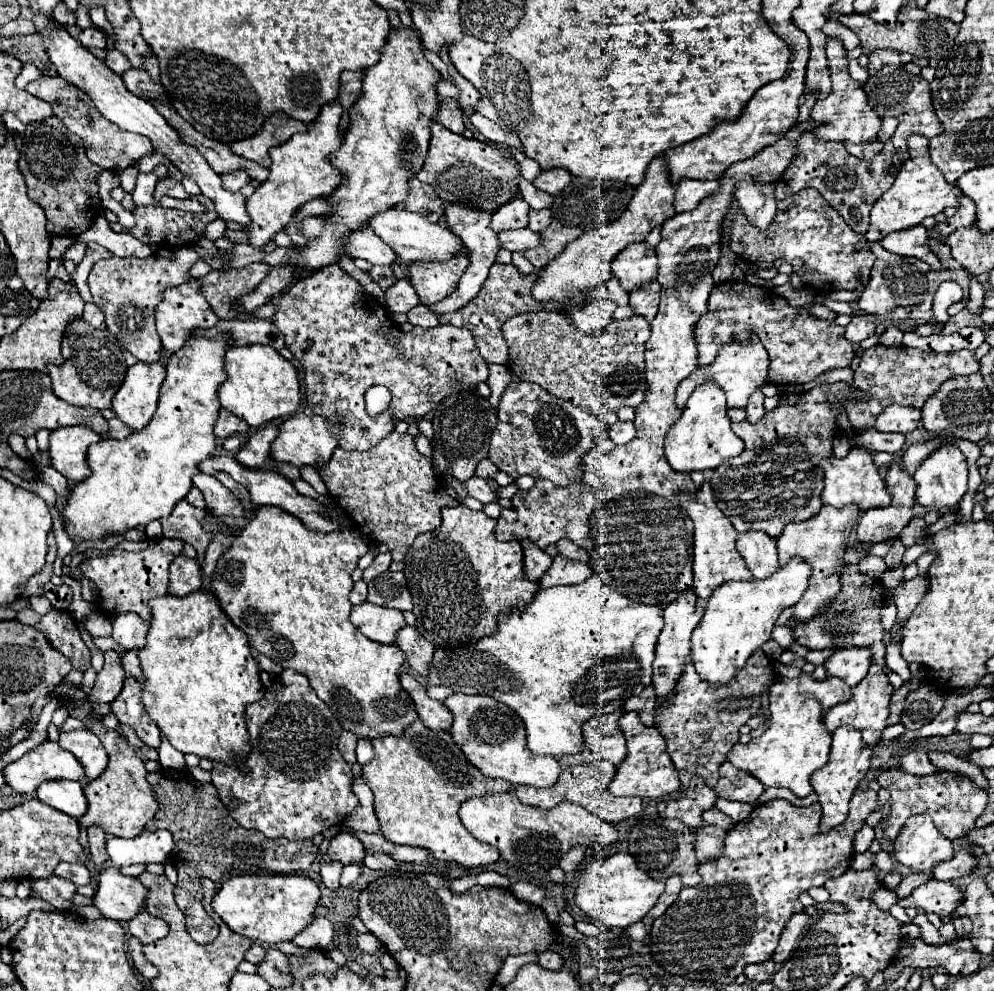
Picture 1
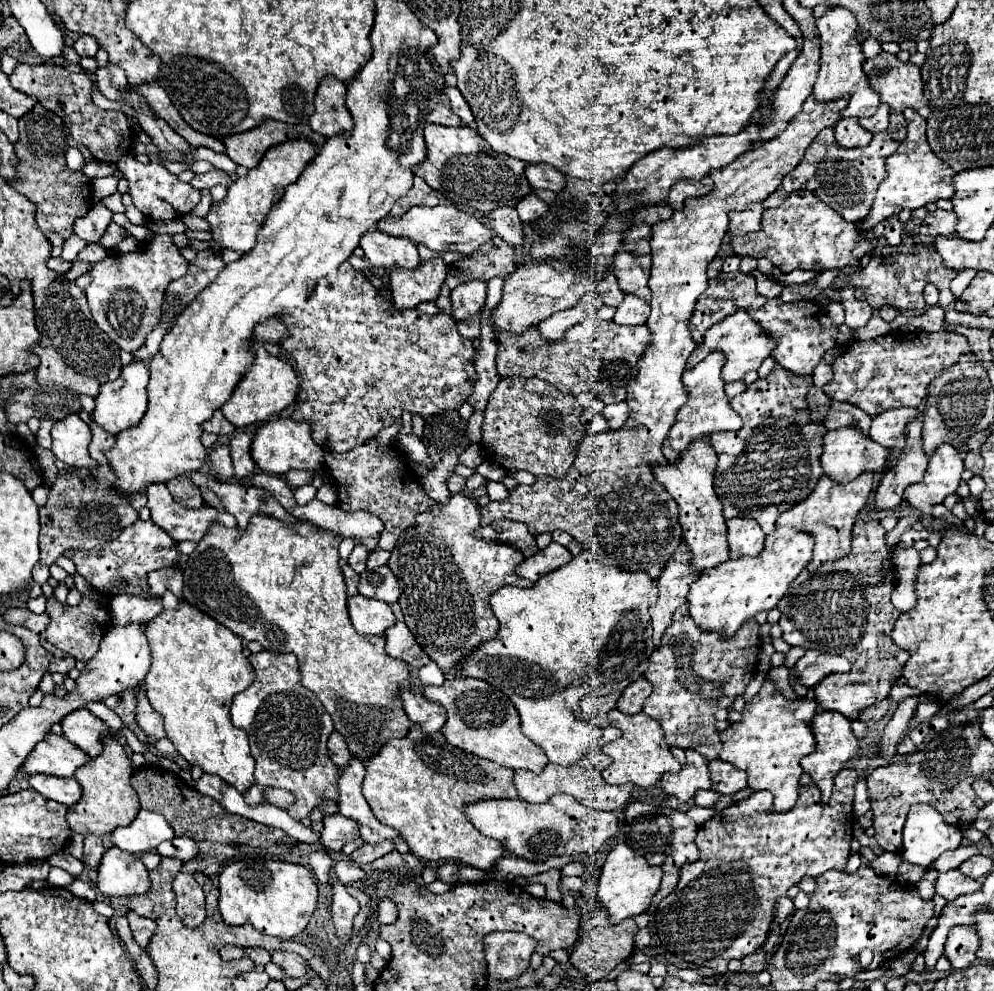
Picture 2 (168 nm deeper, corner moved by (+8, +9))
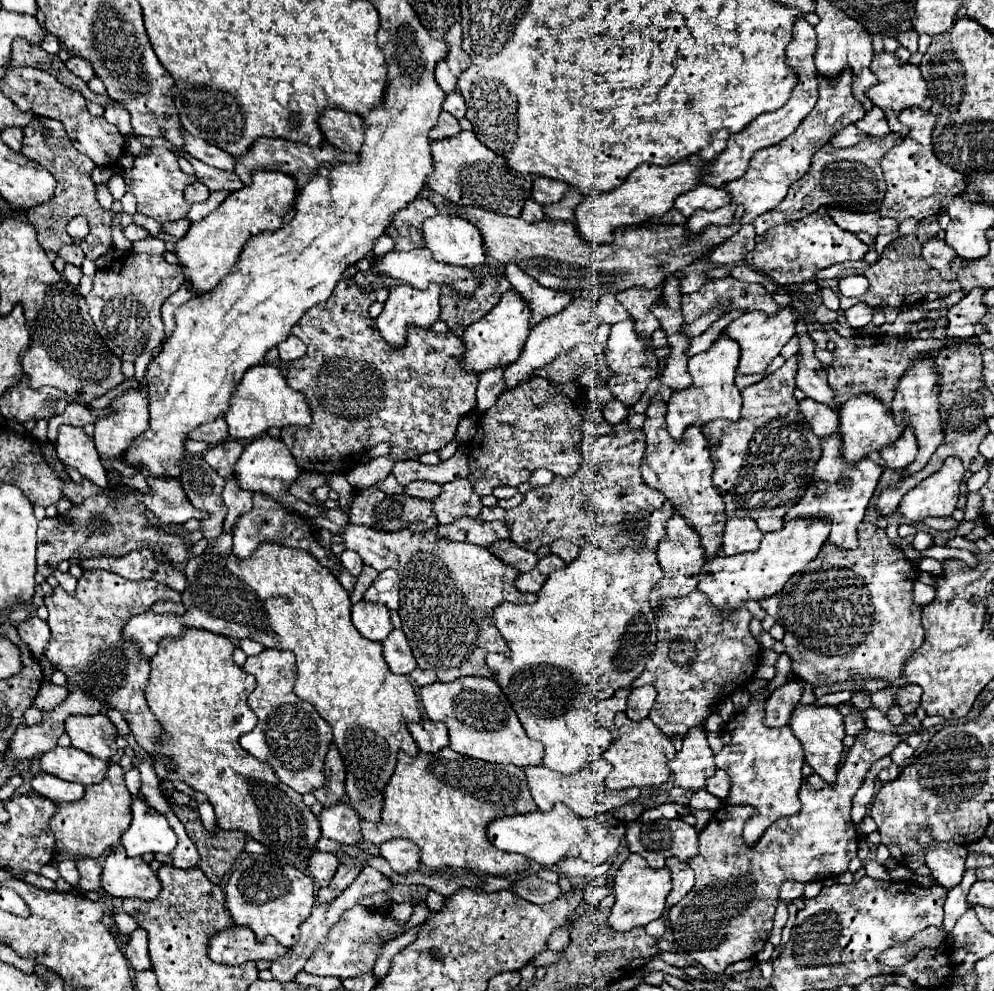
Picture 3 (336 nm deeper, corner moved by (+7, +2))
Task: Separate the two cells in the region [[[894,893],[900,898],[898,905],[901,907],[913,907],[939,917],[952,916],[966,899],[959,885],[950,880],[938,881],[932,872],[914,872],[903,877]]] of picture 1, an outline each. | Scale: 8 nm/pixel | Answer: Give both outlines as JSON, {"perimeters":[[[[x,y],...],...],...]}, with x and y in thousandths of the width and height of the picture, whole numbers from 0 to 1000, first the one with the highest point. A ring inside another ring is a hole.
{"perimeters":[[[[920,880],[912,885],[908,885],[904,895],[899,899],[905,907],[914,906],[918,903],[919,898],[923,895],[934,891],[938,886],[940,886],[938,880]]],[[[938,886],[934,891],[919,898],[914,906],[905,907],[903,913],[928,918],[931,922],[941,921],[945,925],[953,925],[953,923],[958,924],[971,907],[971,900],[965,896],[965,893],[957,891],[956,888],[944,889]]]]}

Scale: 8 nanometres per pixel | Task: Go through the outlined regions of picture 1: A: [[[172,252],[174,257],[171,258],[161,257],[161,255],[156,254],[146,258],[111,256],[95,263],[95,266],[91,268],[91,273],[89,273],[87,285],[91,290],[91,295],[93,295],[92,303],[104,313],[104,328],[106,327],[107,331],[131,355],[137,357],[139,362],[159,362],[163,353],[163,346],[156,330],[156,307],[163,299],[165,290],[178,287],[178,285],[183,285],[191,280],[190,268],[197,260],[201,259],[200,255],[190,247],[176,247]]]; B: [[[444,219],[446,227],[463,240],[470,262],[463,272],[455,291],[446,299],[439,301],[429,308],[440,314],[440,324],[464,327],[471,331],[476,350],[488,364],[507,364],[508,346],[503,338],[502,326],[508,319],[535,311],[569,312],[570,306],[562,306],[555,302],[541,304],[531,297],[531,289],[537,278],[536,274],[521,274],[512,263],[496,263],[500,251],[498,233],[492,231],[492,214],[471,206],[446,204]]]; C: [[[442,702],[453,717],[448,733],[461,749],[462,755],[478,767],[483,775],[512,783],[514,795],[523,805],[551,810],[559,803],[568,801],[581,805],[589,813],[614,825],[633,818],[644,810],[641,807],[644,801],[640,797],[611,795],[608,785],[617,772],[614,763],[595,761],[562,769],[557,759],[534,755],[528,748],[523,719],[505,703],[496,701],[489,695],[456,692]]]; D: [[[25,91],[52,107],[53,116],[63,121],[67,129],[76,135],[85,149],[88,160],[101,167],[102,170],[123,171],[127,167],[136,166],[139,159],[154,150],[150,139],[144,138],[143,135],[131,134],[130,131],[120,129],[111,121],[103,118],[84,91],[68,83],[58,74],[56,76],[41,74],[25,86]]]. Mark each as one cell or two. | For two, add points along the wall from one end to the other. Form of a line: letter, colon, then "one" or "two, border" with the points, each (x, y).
A: one
B: two, border (495, 263), (489, 268), (486, 279), (469, 302), (456, 310), (440, 314)
C: two, border (562, 769), (556, 781), (550, 787), (538, 787), (529, 784), (517, 784), (514, 786)
D: one

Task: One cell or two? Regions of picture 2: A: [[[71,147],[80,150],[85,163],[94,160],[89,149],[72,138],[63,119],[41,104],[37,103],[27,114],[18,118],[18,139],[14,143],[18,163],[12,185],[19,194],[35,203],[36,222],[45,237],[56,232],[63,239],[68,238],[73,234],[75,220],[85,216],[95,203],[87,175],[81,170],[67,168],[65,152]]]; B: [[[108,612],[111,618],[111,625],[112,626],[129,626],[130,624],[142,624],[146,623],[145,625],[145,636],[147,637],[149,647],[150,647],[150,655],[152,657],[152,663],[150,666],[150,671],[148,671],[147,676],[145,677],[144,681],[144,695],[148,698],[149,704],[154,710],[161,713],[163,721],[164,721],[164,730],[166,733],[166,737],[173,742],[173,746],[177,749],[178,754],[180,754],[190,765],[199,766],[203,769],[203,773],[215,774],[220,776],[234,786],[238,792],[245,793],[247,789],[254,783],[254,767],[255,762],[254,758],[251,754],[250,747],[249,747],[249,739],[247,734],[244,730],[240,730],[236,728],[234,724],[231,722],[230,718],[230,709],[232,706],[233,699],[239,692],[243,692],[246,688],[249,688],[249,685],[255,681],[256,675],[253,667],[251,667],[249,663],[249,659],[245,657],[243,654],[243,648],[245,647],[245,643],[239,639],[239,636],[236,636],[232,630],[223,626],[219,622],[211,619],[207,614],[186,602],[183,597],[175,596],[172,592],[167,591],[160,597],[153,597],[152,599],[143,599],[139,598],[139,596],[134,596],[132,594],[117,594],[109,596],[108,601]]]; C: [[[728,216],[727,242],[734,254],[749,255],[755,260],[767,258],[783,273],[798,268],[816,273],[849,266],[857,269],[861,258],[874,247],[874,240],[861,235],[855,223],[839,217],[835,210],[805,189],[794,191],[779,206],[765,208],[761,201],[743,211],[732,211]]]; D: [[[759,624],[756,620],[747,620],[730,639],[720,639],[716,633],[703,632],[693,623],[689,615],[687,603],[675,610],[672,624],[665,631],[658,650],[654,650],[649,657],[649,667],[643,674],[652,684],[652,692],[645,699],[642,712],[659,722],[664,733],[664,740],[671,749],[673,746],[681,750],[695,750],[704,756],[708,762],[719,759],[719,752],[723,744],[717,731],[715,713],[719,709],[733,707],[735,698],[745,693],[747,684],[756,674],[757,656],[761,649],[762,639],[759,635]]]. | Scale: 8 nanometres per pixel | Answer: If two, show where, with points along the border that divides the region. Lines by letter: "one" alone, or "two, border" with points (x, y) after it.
A: one
B: two, border (160, 597), (162, 610), (146, 623)
C: two, border (766, 208), (763, 211), (761, 227), (759, 229), (729, 237)
D: one

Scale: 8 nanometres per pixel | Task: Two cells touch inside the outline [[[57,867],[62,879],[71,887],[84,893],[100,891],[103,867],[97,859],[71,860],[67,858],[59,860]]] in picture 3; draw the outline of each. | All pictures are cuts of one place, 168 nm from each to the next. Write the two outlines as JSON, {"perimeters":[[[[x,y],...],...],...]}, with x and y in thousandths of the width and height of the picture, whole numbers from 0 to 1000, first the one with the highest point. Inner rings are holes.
{"perimeters":[[[[71,866],[59,868],[57,875],[62,887],[75,896],[80,887],[77,868],[71,868]]],[[[85,866],[77,868],[80,887],[75,896],[85,901],[101,899],[103,876],[98,867]]]]}

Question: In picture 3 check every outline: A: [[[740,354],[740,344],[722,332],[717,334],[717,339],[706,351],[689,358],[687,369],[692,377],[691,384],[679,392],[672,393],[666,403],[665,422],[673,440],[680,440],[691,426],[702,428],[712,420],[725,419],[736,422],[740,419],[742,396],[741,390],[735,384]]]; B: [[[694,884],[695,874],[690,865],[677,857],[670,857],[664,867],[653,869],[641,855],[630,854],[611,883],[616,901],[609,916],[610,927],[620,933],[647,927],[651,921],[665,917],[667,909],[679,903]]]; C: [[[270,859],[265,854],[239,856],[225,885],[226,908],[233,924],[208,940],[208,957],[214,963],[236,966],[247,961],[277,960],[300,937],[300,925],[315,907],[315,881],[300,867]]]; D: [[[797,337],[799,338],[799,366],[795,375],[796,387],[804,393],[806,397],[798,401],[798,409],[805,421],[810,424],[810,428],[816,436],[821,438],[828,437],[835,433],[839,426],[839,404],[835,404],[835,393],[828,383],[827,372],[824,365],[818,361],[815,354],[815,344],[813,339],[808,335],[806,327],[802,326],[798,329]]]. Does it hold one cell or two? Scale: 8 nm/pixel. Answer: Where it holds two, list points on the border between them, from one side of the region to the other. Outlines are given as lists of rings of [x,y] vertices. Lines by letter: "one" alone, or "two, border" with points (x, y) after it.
A: one
B: two, border (664, 866), (669, 870), (671, 880), (670, 890), (665, 899), (667, 908)
C: two, border (233, 924), (244, 924), (257, 940), (263, 941), (271, 936), (287, 948)
D: two, border (806, 397), (808, 396), (827, 406), (838, 409)

